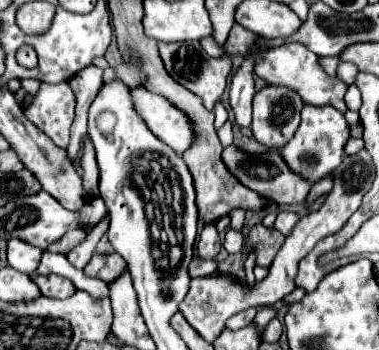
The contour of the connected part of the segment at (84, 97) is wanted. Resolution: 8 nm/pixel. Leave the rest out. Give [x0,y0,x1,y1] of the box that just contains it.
[66,67,102,159]

